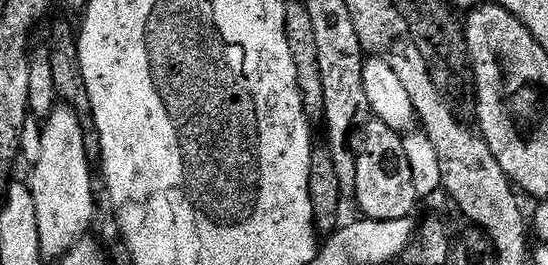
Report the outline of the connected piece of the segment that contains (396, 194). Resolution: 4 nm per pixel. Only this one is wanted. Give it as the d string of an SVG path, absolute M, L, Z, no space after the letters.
M370 118L369 122L363 128L365 140L362 141L361 147L356 152L357 172L355 187L357 189L355 203L361 206L360 214L366 219L375 221L399 221L408 219L414 213L419 198L416 193L416 185L411 177L411 165L407 161L407 149L403 149L403 138L395 129L385 125L382 120Z

